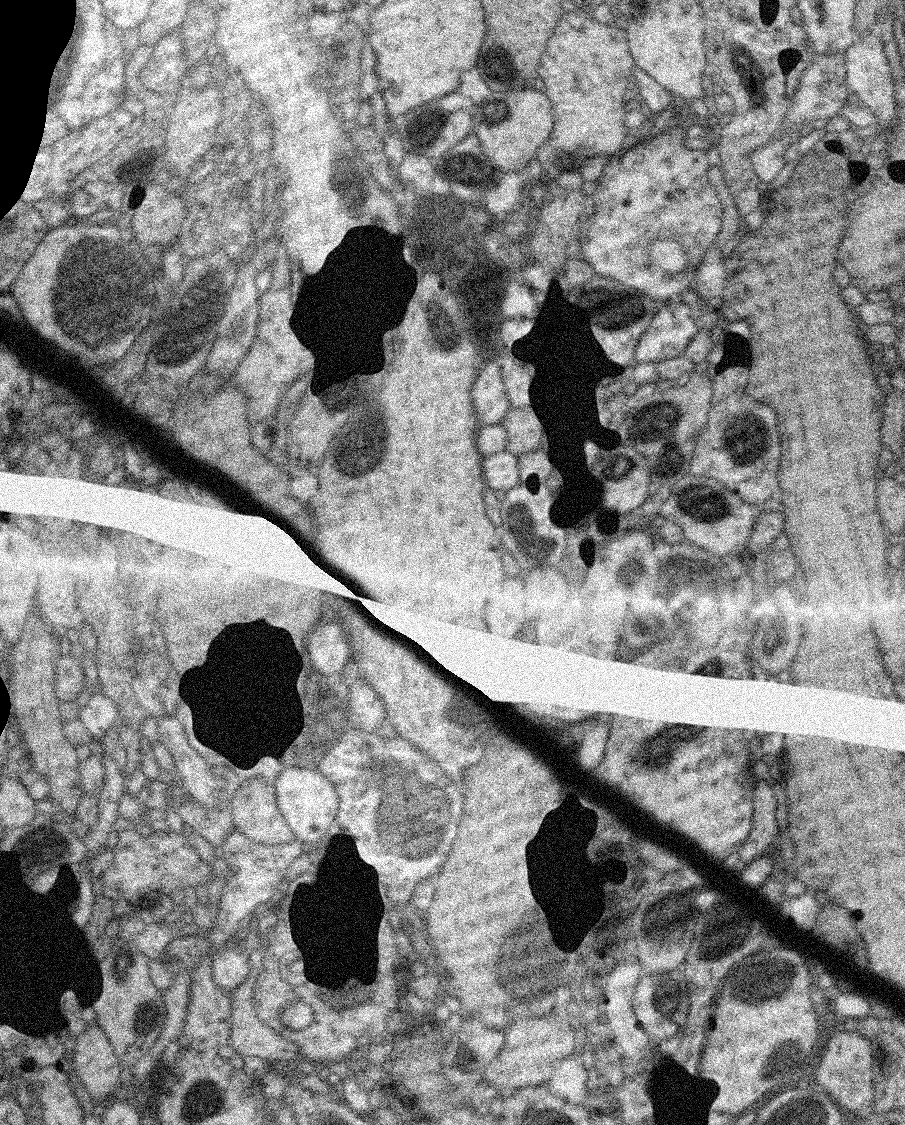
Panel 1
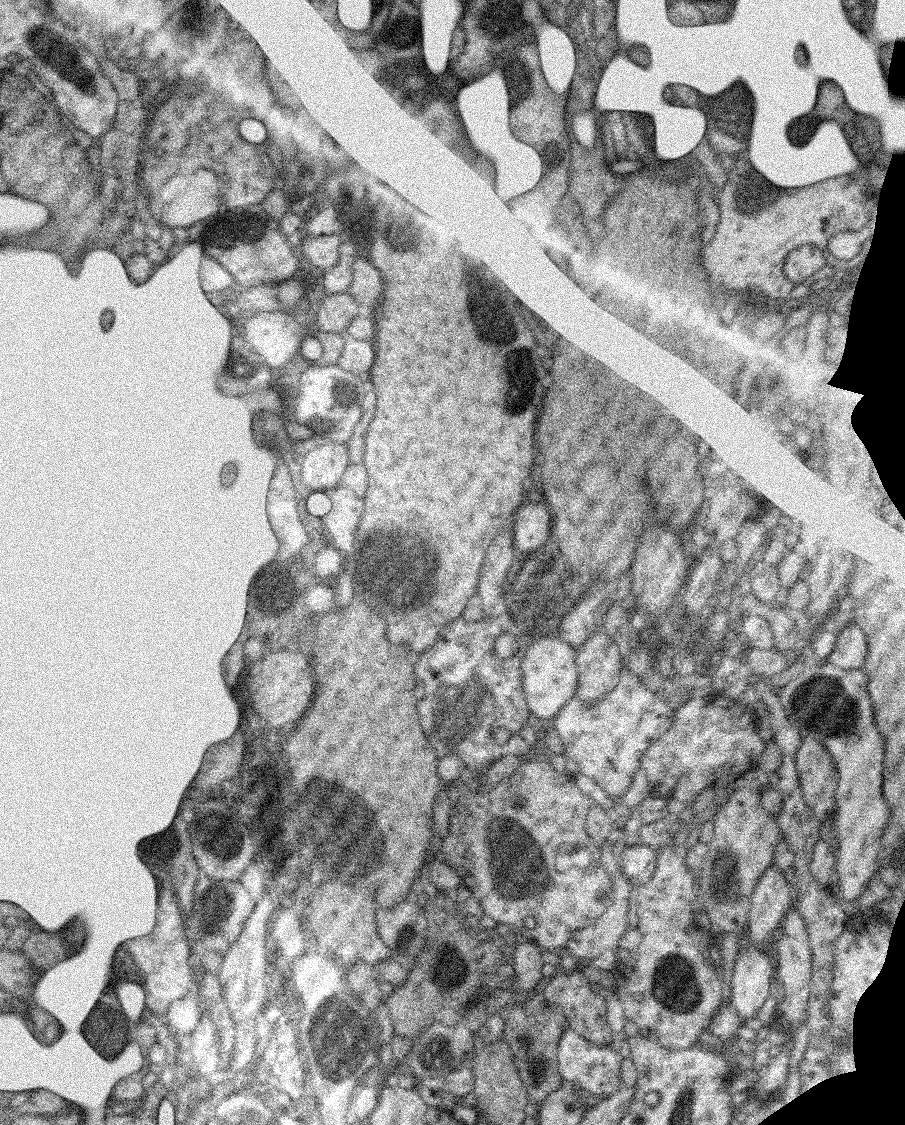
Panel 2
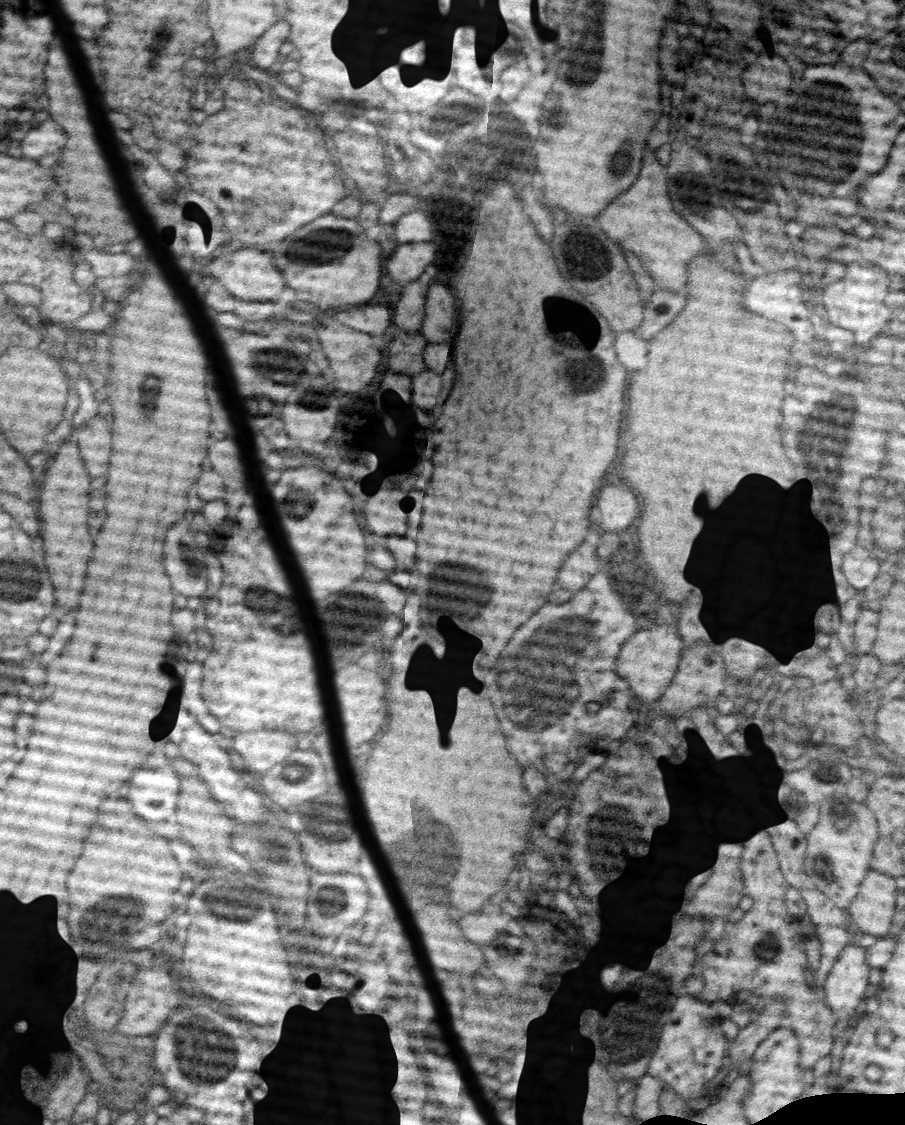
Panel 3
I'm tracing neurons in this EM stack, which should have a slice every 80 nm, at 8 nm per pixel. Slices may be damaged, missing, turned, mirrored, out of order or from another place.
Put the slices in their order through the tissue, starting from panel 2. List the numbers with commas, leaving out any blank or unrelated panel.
2, 1, 3

